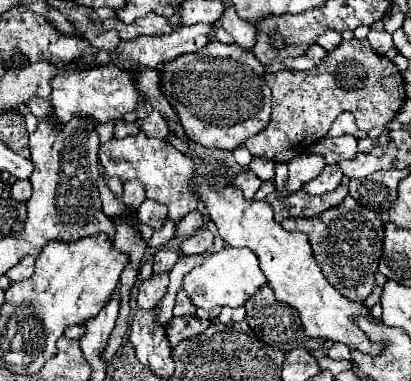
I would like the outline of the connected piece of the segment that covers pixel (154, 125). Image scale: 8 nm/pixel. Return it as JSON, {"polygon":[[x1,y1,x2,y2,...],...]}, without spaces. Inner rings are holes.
{"polygon":[[151,111,145,119,143,119,143,131,147,137,155,137,155,139,165,139,169,135,167,129,167,121,161,117,159,111]]}

